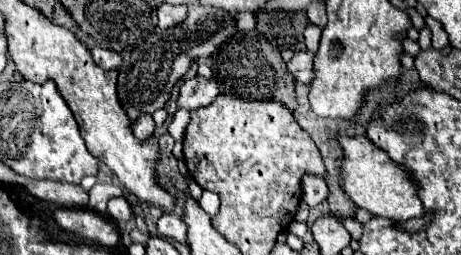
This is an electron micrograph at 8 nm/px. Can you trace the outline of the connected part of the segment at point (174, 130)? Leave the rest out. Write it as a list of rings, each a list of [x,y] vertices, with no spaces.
[[[176,110],[170,126],[168,126],[168,134],[174,138],[174,140],[182,140],[184,138],[184,132],[190,124],[190,112],[186,110]]]

